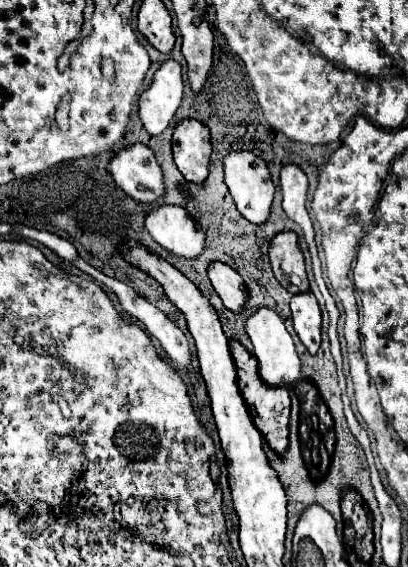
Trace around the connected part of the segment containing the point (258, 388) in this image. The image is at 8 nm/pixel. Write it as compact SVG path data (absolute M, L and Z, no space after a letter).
M230 340L230 354L236 364L238 374L238 388L242 392L242 398L250 410L250 416L256 424L256 428L264 434L266 442L272 450L278 454L284 454L288 448L288 416L290 416L290 394L286 388L270 388L264 380L258 376L258 362L254 360L254 354L250 354L238 340Z

